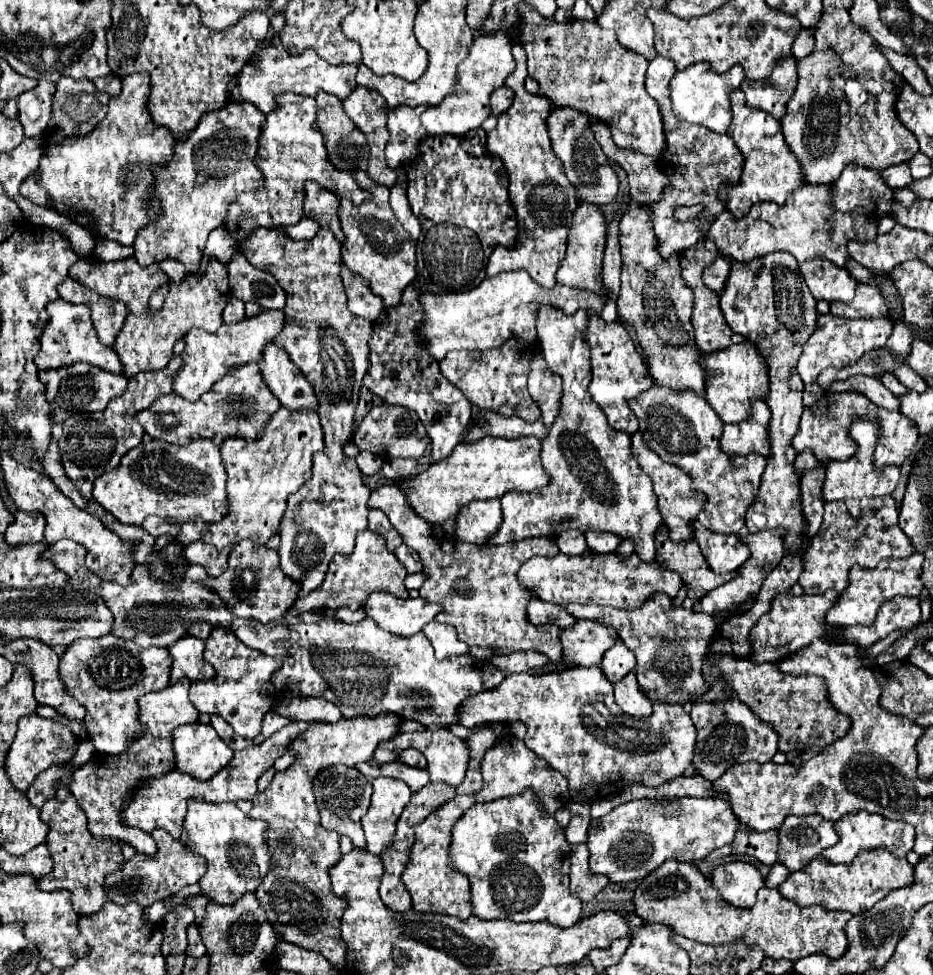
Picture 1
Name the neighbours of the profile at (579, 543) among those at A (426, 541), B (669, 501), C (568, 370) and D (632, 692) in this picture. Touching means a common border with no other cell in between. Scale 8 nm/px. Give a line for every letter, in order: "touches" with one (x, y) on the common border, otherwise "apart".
A: touches (557, 544)
B: apart
C: touches (567, 530)
D: apart

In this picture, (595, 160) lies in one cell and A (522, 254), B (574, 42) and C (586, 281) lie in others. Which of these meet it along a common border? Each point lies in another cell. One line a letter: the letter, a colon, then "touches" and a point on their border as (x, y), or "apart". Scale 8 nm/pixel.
A: touches (557, 156)
B: touches (576, 108)
C: touches (591, 203)

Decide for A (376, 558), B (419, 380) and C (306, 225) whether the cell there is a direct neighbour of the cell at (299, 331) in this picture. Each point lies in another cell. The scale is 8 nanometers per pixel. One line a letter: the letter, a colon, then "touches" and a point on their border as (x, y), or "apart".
A: touches (341, 554)
B: touches (368, 353)
C: touches (300, 239)

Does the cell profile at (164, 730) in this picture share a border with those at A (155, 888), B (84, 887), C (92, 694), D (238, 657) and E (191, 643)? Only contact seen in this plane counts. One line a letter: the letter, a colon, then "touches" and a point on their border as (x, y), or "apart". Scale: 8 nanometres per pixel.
A: touches (155, 845)
B: touches (87, 820)
C: touches (139, 720)
D: touches (191, 700)
E: touches (181, 678)

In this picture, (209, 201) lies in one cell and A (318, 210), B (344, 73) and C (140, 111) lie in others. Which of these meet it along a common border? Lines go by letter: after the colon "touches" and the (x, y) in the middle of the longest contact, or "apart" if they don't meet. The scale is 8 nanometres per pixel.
A: apart
B: touches (250, 102)
C: touches (155, 193)

